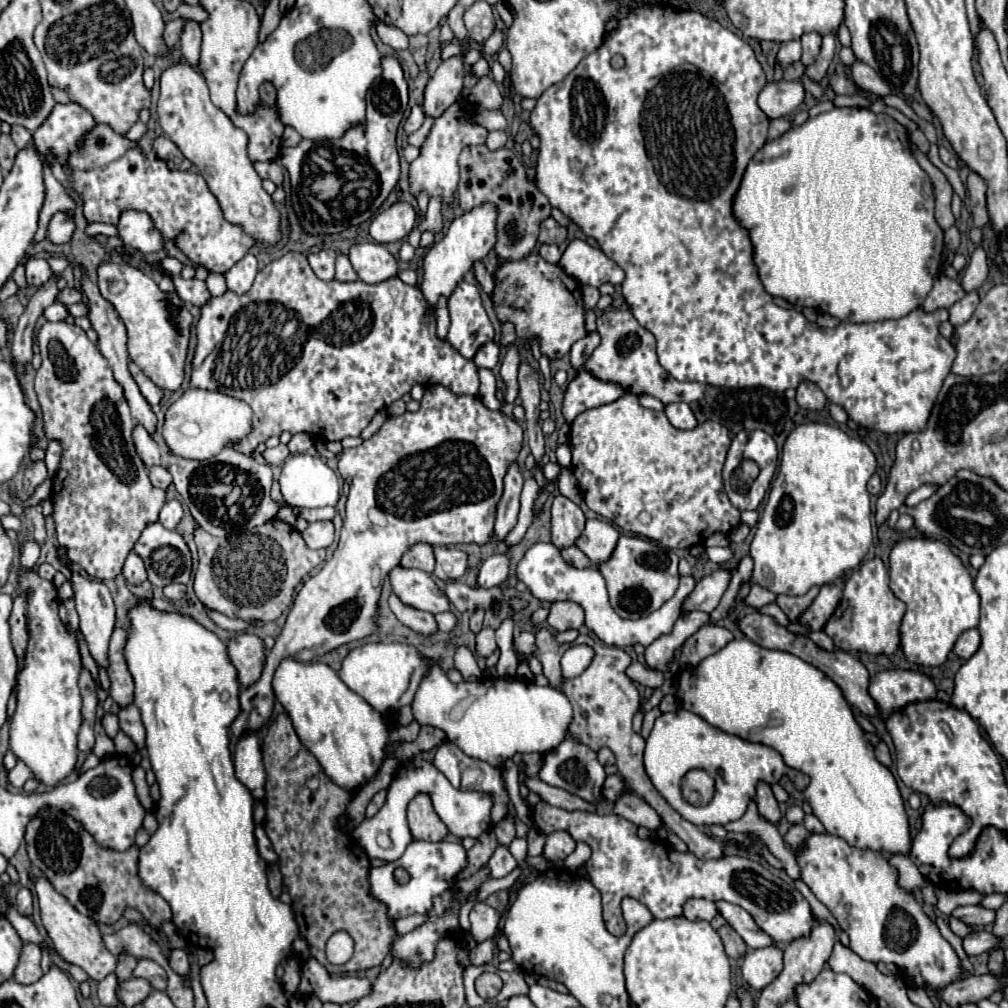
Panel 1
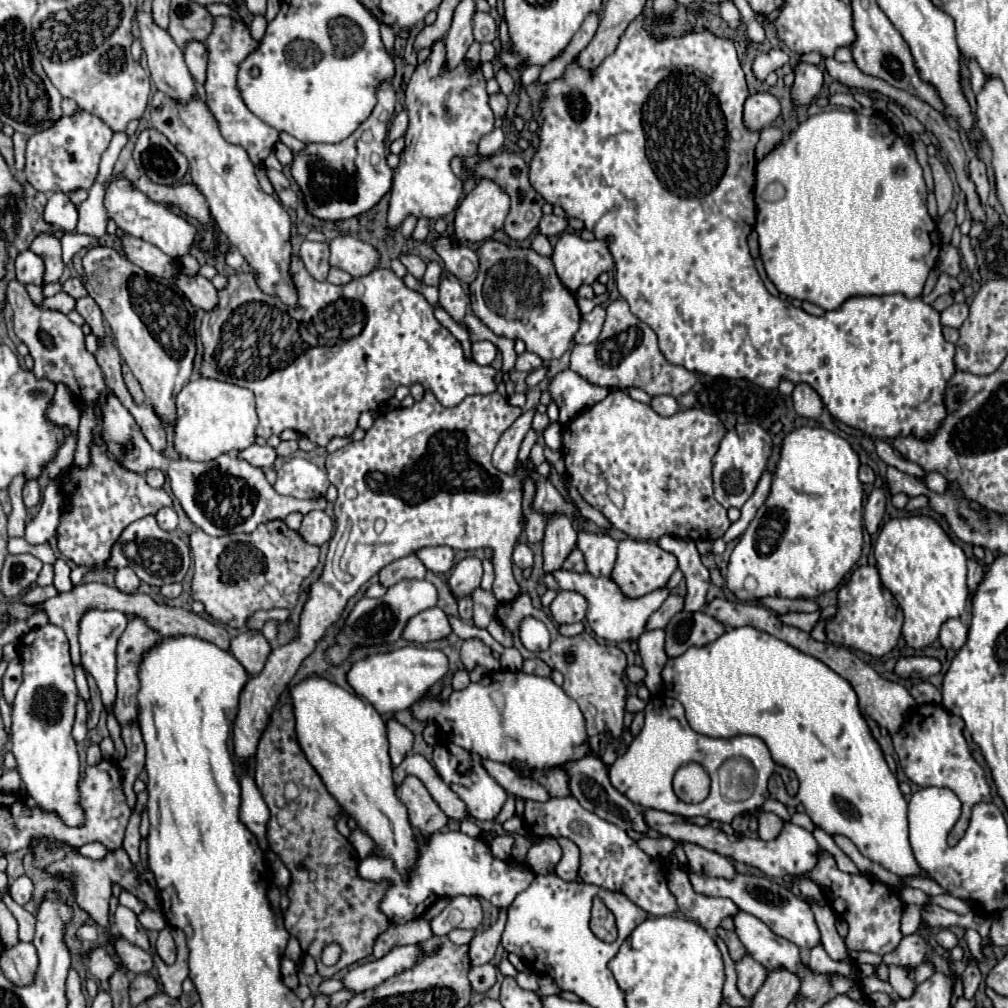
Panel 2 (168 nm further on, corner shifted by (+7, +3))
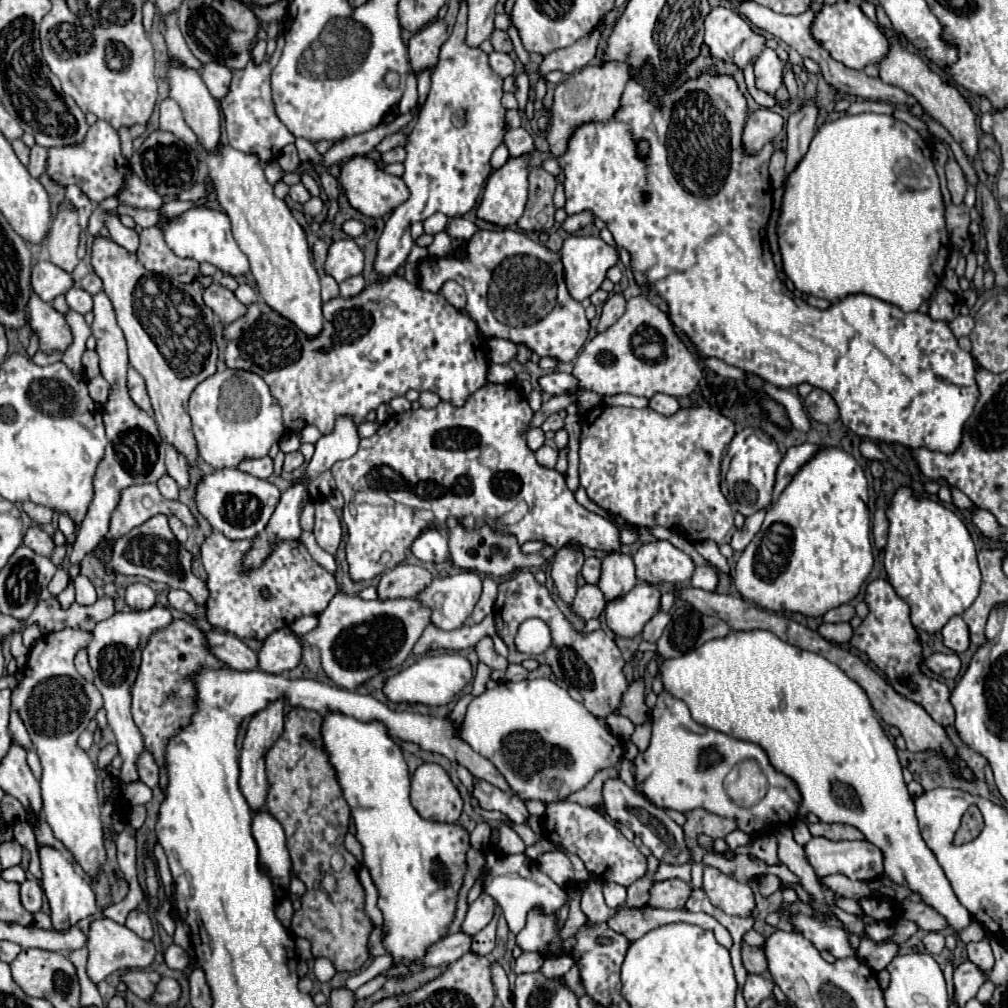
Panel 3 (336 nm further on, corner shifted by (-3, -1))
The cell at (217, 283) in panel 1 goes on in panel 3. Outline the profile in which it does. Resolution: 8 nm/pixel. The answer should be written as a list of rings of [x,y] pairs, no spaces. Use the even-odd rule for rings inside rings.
[[[244,282],[234,290],[234,296],[236,296],[242,304],[252,304],[252,302],[258,300],[258,294],[256,294],[248,284],[244,284]]]

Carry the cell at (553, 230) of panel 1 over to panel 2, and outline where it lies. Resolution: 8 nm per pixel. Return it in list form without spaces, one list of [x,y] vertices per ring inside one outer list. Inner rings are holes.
[[[554,214],[542,216],[538,228],[544,236],[556,236],[556,234],[562,234],[568,228],[568,220],[560,218],[560,216],[554,216]]]

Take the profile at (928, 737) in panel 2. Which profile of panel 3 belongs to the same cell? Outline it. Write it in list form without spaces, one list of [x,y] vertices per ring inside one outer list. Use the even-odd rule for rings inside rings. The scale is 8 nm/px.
[[[970,806],[968,812],[964,814],[964,822],[960,824],[960,828],[954,836],[954,844],[960,846],[960,844],[966,844],[966,842],[974,840],[982,832],[982,826],[984,826],[984,820],[982,820],[980,810],[976,806]]]

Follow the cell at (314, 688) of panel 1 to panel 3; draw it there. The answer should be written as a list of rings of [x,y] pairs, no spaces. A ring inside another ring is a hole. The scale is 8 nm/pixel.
[[[328,712],[322,720],[322,746],[330,766],[336,770],[342,794],[352,810],[356,838],[364,848],[364,866],[370,870],[378,886],[378,908],[384,912],[384,946],[394,956],[394,964],[408,964],[424,956],[426,948],[446,936],[446,928],[454,916],[458,890],[464,876],[464,858],[470,848],[468,832],[458,824],[440,824],[420,818],[410,804],[410,774],[402,750],[378,720],[362,722],[342,712]]]

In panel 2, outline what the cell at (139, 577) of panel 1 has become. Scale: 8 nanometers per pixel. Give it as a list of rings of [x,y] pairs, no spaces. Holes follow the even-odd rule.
[[[120,568],[120,570],[116,572],[116,588],[118,588],[120,592],[134,594],[134,592],[138,590],[138,586],[140,586],[140,578],[138,578],[132,570]]]

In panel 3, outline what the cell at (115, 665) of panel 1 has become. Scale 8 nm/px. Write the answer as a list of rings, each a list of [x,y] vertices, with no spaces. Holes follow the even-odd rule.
[[[172,620],[166,630],[154,630],[150,634],[146,648],[142,650],[142,664],[138,670],[136,684],[132,688],[132,716],[142,732],[144,746],[154,754],[160,766],[160,786],[166,788],[164,770],[164,748],[168,740],[178,732],[180,726],[188,724],[194,706],[194,684],[190,676],[200,668],[220,668],[224,666],[204,648],[204,634],[186,620]]]

